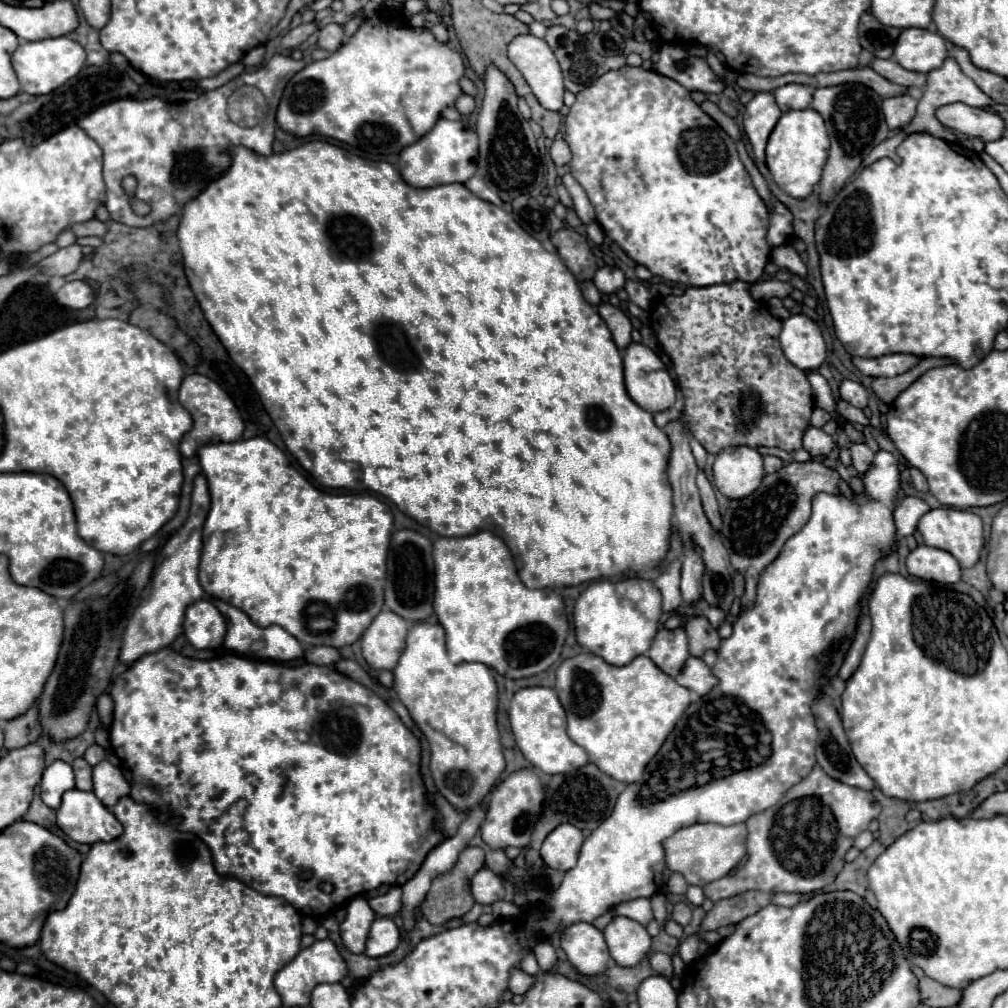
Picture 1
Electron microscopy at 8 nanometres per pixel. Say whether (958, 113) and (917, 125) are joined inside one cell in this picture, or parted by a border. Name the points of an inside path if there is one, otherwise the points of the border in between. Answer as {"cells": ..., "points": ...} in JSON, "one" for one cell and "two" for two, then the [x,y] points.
{"cells":"two","points":[[957,136],[957,134],[950,131],[937,120],[935,116],[937,108],[952,103],[989,108]]}

